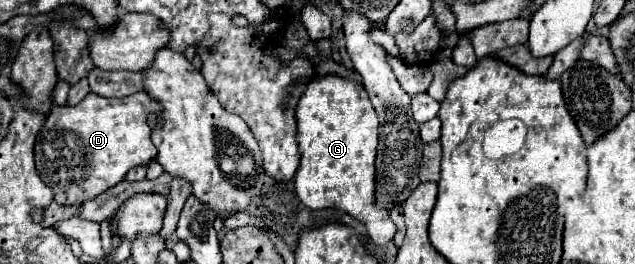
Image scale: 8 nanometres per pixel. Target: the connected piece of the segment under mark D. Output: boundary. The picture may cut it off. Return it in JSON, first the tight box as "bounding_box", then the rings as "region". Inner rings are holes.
{"bounding_box":[34,92,162,206],"region":[[[90,92],[76,106],[54,106],[34,146],[36,170],[44,184],[52,188],[54,202],[62,206],[84,204],[122,182],[128,170],[150,164],[156,158],[156,146],[150,138],[152,128],[148,124],[150,114],[160,118],[162,108],[146,92],[126,98],[104,98]]]}

